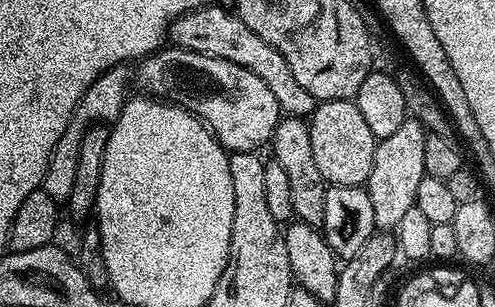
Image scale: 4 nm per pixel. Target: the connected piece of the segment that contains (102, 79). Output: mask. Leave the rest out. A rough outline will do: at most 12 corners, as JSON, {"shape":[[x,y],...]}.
{"shape":[[104,71],[83,93],[49,158],[43,190],[71,197],[79,141],[95,123],[112,125],[127,102],[131,71]]}

